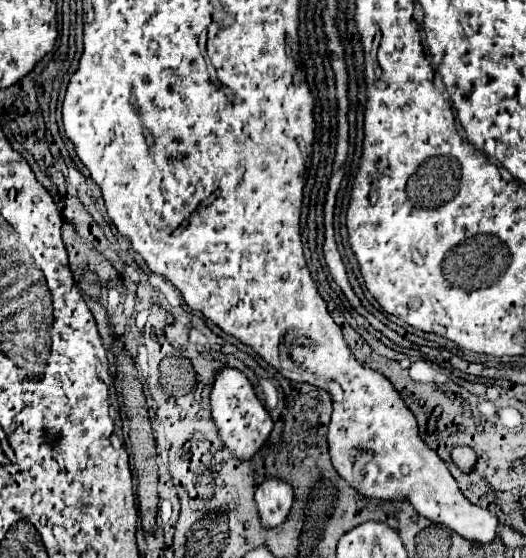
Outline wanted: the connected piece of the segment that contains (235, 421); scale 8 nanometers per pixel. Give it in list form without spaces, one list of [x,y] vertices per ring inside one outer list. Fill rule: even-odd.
[[[221,368],[215,374],[211,396],[209,396],[211,416],[217,426],[219,438],[223,446],[237,458],[237,460],[251,460],[255,454],[261,452],[261,448],[267,444],[271,432],[273,432],[273,420],[271,414],[265,410],[261,400],[255,394],[253,382],[237,368]]]

